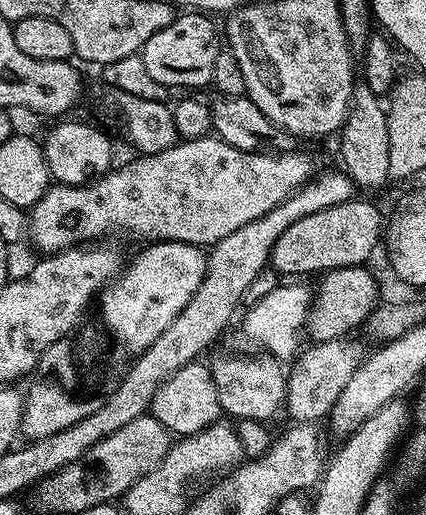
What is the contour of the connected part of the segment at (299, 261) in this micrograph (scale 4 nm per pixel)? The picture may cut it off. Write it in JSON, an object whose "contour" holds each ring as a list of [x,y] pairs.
{"contour":[[[355,197],[346,203],[332,205],[332,209],[320,209],[320,213],[302,217],[296,221],[296,225],[284,229],[270,250],[269,266],[282,277],[302,277],[298,275],[314,275],[317,271],[329,273],[342,267],[363,266],[367,262],[365,259],[373,253],[377,243],[379,246],[384,235],[384,215],[382,219],[381,213],[366,199],[369,198]]]}

